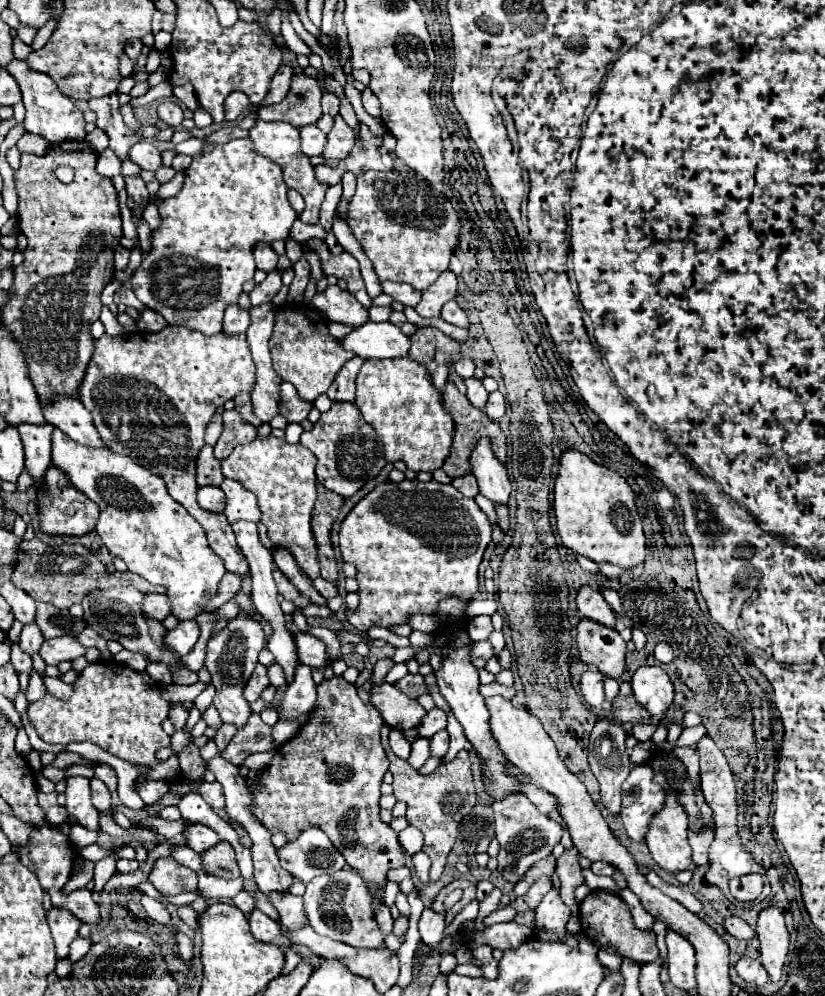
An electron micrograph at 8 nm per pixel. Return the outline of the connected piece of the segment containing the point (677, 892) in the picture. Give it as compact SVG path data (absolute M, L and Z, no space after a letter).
M647 872L645 874L645 878L647 878L647 882L651 884L651 886L655 886L655 888L659 888L663 894L667 894L669 898L673 898L673 900L677 900L677 902L681 902L687 910L691 910L693 914L701 914L701 902L691 894L691 892L687 892L687 890L681 890L681 888L677 888L677 886L671 886L671 884L667 884L665 880L661 880L655 872Z

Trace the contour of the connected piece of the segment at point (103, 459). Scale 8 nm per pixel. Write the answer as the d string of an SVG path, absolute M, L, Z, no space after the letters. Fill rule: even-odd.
M59 428L53 430L53 466L63 470L73 482L73 486L87 494L87 498L91 498L101 508L101 516L95 530L101 536L103 544L109 548L109 552L113 556L123 558L129 572L143 576L151 584L165 586L173 614L177 618L195 620L203 612L205 604L213 596L217 596L219 582L227 570L219 556L207 544L207 536L201 524L169 496L161 476L135 464L133 460L129 460L129 456L111 452L109 448L81 448L81 444L73 444L73 440L69 440L69 436L65 436Z

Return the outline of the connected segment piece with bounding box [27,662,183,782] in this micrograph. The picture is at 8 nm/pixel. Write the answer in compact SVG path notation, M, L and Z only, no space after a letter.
M89 664L73 684L75 692L69 700L59 700L47 694L43 700L33 702L27 708L29 722L37 730L39 738L49 744L69 742L93 742L113 756L135 764L147 766L143 782L163 780L175 782L183 778L179 756L173 754L167 760L159 760L155 754L161 748L171 746L171 738L163 732L161 724L167 718L169 702L161 698L159 684L153 682L145 672L135 672L123 664Z

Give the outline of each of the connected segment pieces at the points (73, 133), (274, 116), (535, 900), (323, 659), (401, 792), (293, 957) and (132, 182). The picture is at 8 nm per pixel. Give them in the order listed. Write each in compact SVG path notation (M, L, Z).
M13 58L7 68L5 68L19 84L21 94L23 94L23 104L27 108L27 116L25 116L25 130L31 134L39 134L45 140L51 142L69 142L69 140L83 140L85 138L85 120L83 120L83 112L73 104L73 100L69 100L67 96L63 96L61 92L57 92L57 86L53 84L53 80L49 80L49 76L41 74L41 72L33 72L25 60L17 60Z
M301 72L291 82L291 90L279 104L261 106L257 116L261 120L281 120L301 128L305 124L315 124L321 116L321 90L313 78L305 78Z
M539 878L539 880L529 888L529 892L523 896L525 904L527 904L531 910L535 910L537 904L543 900L543 896L545 896L551 888L553 888L553 886L551 886L551 880L549 880L549 878Z
M301 632L293 634L293 638L295 638L297 656L301 664L307 664L311 668L323 668L325 664L329 664L329 658L321 640L309 634L301 634Z
M385 724L381 728L381 744L387 752L389 758L389 770L393 772L393 788L395 788L395 798L403 800L407 804L407 820L411 826L419 828L425 836L425 844L423 844L423 852L431 858L431 870L429 870L429 878L431 882L437 882L443 874L443 866L447 862L447 854L451 852L457 834L459 834L459 826L461 820L471 812L471 808L475 806L475 786L473 786L473 774L471 774L471 762L469 762L469 754L465 750L461 750L451 762L439 766L437 770L433 770L427 776L421 776L415 768L411 768L407 764L407 760L399 758L393 754L393 750L389 748L389 726Z
M287 948L287 950L285 950L285 968L281 970L281 976L293 972L293 968L295 968L299 962L301 962L301 956L299 956L295 950Z
M125 176L125 188L127 188L127 194L133 196L135 202L143 202L149 198L149 192L141 176Z

